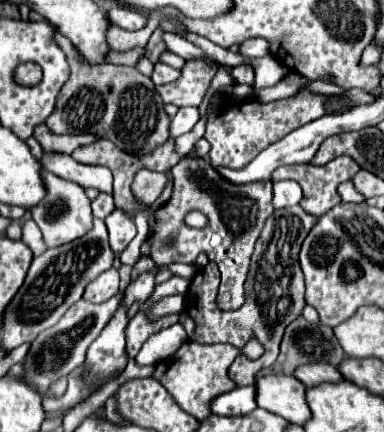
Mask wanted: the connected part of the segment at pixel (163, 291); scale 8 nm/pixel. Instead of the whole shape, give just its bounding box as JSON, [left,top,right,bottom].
[147,276,191,304]

